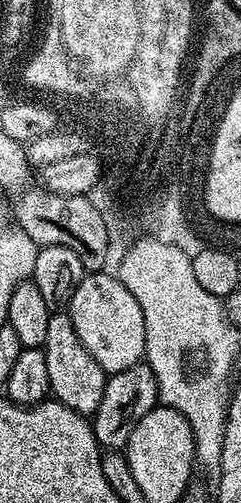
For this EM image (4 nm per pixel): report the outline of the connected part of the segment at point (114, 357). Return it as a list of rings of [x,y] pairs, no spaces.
[[[92,270],[85,274],[78,282],[74,294],[70,298],[67,309],[70,322],[74,322],[74,334],[90,350],[90,358],[102,366],[106,374],[130,370],[130,366],[141,363],[144,360],[144,343],[146,342],[146,326],[142,318],[142,306],[138,306],[138,298],[122,286],[119,275],[108,273],[108,270]]]

